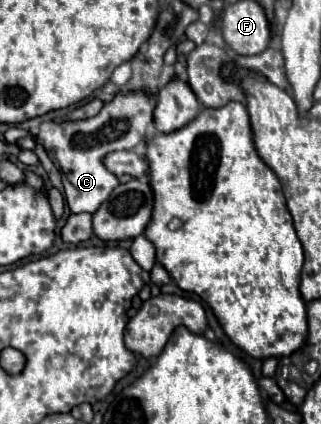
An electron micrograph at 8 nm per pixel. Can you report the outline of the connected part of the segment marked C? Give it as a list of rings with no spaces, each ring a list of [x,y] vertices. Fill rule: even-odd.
[[[117,91],[115,97],[107,101],[95,117],[61,123],[51,119],[39,125],[35,139],[45,147],[47,153],[53,153],[53,159],[61,169],[65,199],[71,213],[95,213],[119,185],[119,179],[105,167],[103,159],[111,151],[129,151],[141,145],[147,139],[149,125],[153,123],[153,109],[155,95],[145,91]]]

